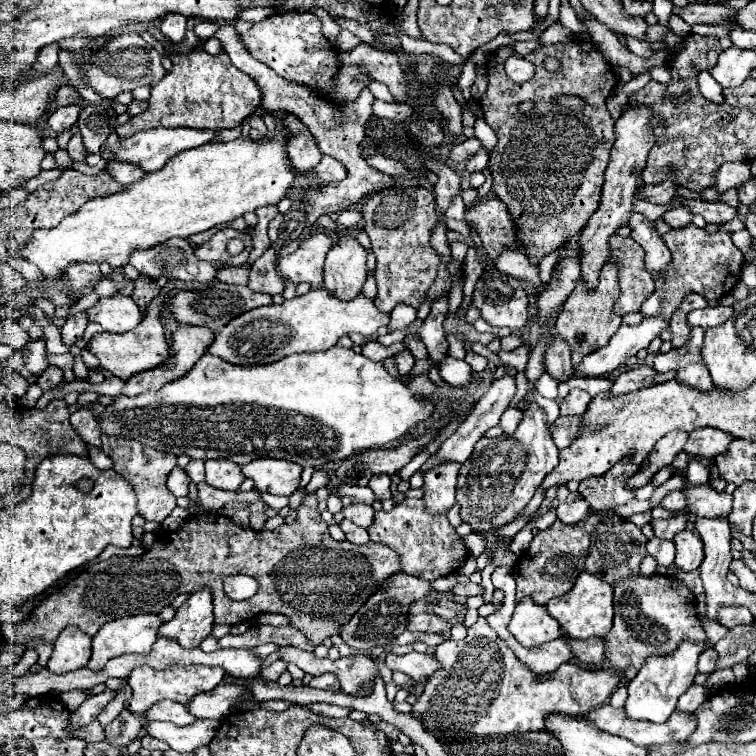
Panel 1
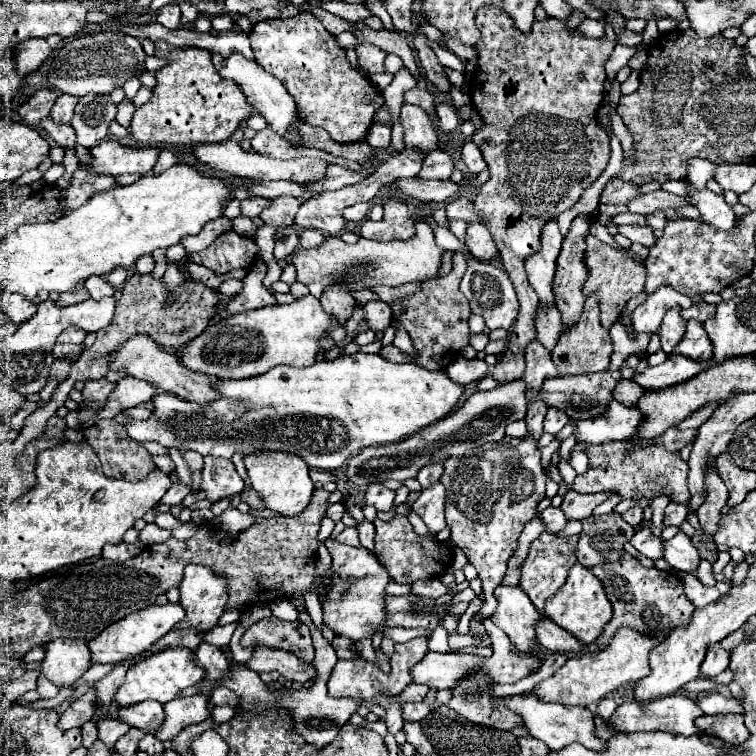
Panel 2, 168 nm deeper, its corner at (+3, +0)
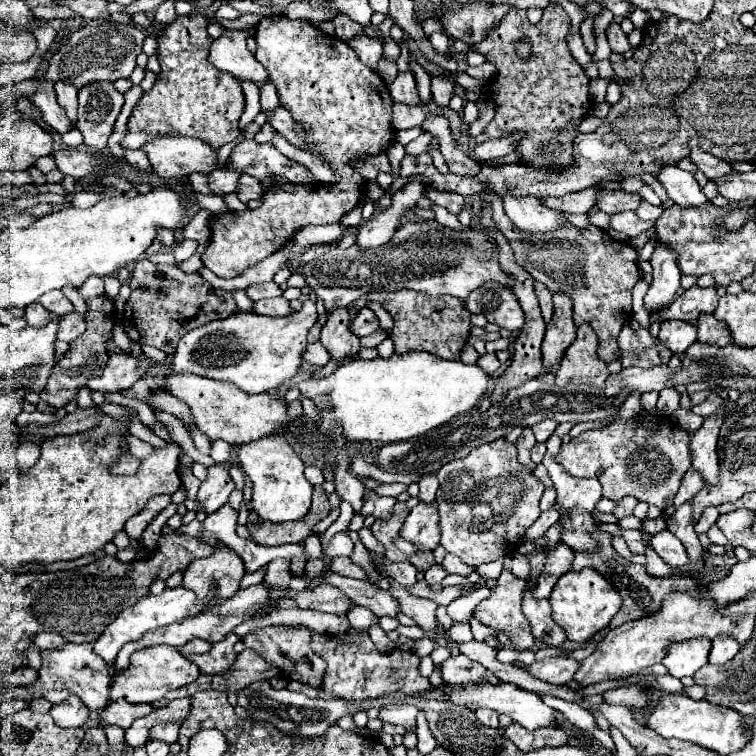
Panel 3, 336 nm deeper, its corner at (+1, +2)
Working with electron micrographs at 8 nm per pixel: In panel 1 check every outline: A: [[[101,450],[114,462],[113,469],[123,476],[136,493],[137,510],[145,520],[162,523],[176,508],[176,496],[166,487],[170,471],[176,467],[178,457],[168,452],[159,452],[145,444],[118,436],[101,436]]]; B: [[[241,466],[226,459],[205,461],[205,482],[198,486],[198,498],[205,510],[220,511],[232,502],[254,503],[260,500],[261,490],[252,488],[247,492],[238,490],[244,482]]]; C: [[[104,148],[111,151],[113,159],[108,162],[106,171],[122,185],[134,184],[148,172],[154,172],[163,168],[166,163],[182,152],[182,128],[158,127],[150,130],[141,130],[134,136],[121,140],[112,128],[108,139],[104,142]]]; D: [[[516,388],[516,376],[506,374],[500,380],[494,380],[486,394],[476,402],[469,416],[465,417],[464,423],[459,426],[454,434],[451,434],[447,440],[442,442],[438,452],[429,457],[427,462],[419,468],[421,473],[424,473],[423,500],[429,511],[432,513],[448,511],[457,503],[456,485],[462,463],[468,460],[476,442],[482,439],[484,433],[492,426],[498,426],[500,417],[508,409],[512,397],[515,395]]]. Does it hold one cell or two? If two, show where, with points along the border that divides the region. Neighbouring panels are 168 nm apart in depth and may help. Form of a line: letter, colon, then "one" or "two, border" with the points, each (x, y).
A: one
B: two, border (205, 480), (215, 487), (237, 490)
C: two, border (114, 160), (131, 161), (141, 166), (147, 172)
D: two, border (461, 463), (454, 460), (439, 460), (423, 472)

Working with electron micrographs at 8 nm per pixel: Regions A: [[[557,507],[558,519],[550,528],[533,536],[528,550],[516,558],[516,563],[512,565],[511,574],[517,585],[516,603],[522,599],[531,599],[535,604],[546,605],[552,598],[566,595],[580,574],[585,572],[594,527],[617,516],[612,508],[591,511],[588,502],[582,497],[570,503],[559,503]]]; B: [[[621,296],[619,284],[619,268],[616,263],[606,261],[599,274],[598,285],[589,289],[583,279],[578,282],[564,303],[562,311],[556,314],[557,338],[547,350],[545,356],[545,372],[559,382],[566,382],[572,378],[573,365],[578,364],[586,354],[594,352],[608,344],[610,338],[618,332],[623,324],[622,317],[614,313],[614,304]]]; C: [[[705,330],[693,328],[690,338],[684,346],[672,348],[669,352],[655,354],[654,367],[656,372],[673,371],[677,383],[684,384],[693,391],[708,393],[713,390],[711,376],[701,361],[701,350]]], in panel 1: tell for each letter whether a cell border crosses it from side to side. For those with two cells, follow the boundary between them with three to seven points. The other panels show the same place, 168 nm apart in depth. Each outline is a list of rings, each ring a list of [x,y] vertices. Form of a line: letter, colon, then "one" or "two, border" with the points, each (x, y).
A: two, border (591, 512), (588, 512), (575, 523), (565, 523), (558, 519)
B: two, border (557, 335), (568, 345), (572, 365)
C: one

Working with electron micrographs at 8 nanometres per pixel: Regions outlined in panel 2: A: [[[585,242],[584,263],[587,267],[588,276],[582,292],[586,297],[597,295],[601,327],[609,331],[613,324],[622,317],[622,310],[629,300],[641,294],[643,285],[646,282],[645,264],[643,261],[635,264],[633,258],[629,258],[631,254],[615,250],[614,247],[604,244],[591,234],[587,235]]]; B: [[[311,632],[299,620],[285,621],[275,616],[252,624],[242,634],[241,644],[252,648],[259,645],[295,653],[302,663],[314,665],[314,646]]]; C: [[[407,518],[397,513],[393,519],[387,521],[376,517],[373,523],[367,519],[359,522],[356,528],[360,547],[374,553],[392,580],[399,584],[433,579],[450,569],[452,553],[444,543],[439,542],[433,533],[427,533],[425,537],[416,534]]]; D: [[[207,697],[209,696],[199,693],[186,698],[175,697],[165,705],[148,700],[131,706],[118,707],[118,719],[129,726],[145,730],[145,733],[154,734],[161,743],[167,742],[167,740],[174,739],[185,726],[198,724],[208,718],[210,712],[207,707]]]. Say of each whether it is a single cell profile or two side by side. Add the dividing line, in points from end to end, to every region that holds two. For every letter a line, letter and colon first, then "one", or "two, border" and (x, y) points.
A: one
B: one
C: two, border (373, 523), (373, 538), (374, 552)
D: two, border (163, 705), (164, 717), (155, 735)

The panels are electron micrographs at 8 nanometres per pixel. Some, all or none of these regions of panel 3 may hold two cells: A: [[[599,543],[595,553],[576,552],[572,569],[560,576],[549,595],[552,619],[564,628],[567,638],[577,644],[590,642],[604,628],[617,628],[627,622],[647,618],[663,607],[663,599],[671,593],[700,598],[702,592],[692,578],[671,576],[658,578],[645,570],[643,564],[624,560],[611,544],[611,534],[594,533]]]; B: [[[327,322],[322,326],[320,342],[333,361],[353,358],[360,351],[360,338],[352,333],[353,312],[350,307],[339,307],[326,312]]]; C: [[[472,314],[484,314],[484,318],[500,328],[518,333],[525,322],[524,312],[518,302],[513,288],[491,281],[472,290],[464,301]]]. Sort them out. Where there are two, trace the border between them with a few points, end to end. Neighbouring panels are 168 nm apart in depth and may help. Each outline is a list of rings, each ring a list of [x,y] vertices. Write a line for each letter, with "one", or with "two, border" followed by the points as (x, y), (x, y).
A: two, border (572, 569), (596, 569), (618, 593), (621, 604), (608, 622), (608, 626)
B: one
C: one

